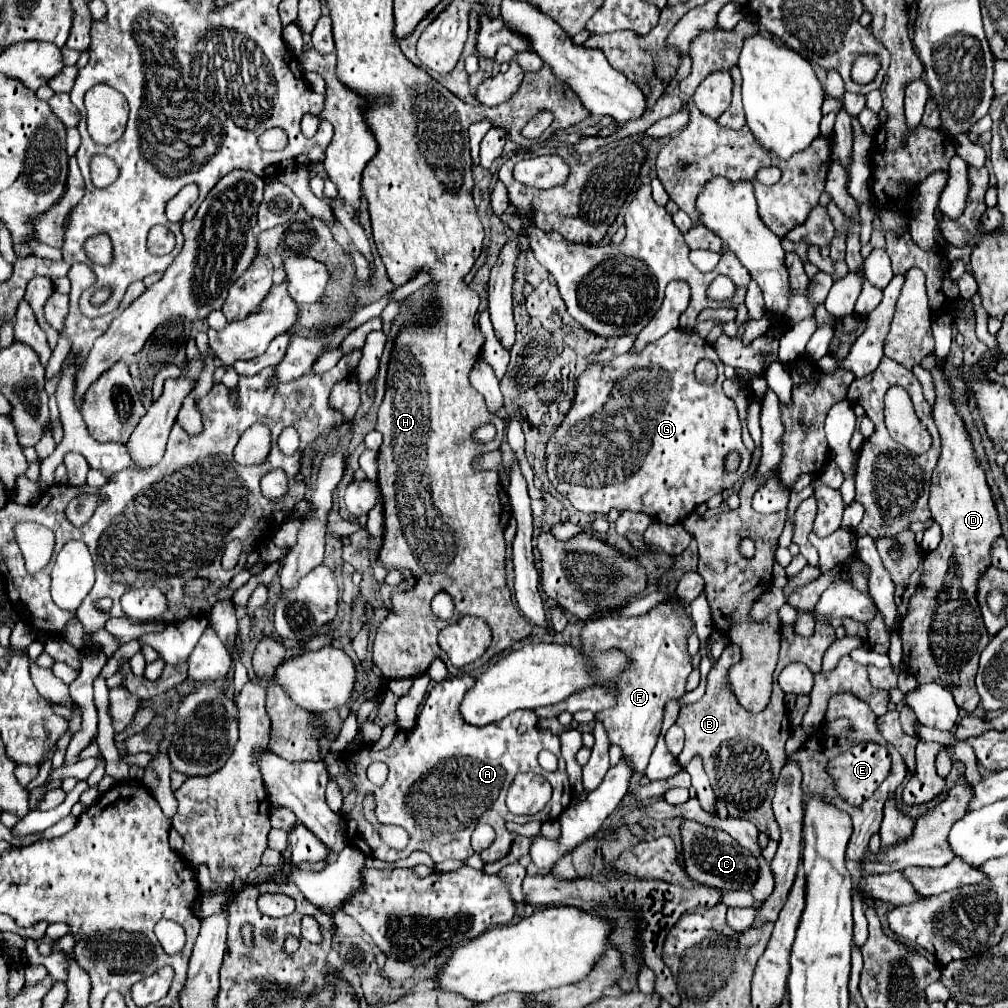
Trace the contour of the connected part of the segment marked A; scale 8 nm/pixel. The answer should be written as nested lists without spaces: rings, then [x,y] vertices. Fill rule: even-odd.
[[[461,675],[461,677],[453,677],[437,683],[429,691],[429,697],[425,699],[425,707],[421,715],[417,715],[417,725],[411,731],[397,731],[397,735],[393,737],[393,743],[383,751],[363,751],[363,749],[355,751],[355,755],[349,755],[345,759],[349,767],[347,777],[341,777],[341,779],[331,777],[343,787],[343,795],[347,795],[347,791],[351,789],[351,779],[353,779],[353,785],[357,787],[357,807],[345,815],[347,839],[351,845],[361,849],[367,857],[371,855],[381,861],[397,861],[397,859],[409,857],[413,851],[425,851],[433,857],[435,863],[441,863],[447,859],[467,859],[475,853],[471,845],[471,835],[477,823],[489,823],[495,829],[497,837],[491,843],[491,847],[481,851],[481,859],[483,863],[493,863],[507,855],[509,845],[515,839],[515,835],[509,835],[509,831],[505,829],[507,821],[515,821],[515,823],[553,821],[571,803],[573,791],[561,757],[559,737],[553,735],[549,729],[539,729],[533,711],[515,711],[507,715],[507,719],[499,723],[483,725],[483,727],[475,727],[467,723],[461,717],[459,705],[465,693],[473,685],[475,685],[473,675]],[[543,749],[549,749],[559,757],[559,769],[555,773],[547,773],[545,769],[539,767],[537,755]],[[373,761],[383,761],[389,767],[389,777],[383,787],[373,785],[367,779],[367,767]],[[519,763],[523,765],[523,769],[531,767],[535,773],[543,775],[553,787],[551,801],[545,805],[543,811],[535,815],[515,817],[505,807],[509,781],[513,781],[515,775],[521,773]],[[417,775],[419,775],[419,795],[417,795]],[[355,781],[363,781],[363,783],[355,783]],[[367,795],[375,797],[375,817],[379,823],[401,825],[409,831],[411,841],[407,849],[395,851],[379,839],[377,831],[363,815],[363,799]]]

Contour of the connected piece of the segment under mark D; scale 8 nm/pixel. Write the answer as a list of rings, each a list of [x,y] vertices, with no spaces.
[[[929,353],[927,357],[923,357],[921,367],[933,375],[933,385],[935,385],[933,419],[939,427],[941,443],[943,443],[941,459],[939,459],[937,467],[933,469],[931,489],[929,489],[929,507],[931,507],[933,519],[941,525],[943,539],[935,551],[929,551],[925,555],[925,571],[923,571],[919,591],[913,595],[911,611],[907,613],[907,617],[903,619],[901,629],[899,629],[899,635],[903,641],[903,663],[905,663],[905,669],[909,673],[913,673],[919,683],[931,683],[931,681],[937,681],[941,685],[957,683],[959,687],[953,691],[955,701],[959,701],[961,709],[975,711],[979,705],[975,673],[979,667],[979,655],[985,649],[985,645],[989,643],[989,633],[983,625],[981,611],[979,611],[979,605],[975,599],[975,583],[979,579],[979,571],[983,571],[983,567],[991,565],[989,549],[991,549],[993,539],[1001,535],[1001,523],[999,523],[999,515],[997,515],[997,507],[995,507],[991,489],[987,485],[985,469],[977,461],[977,453],[975,453],[971,435],[967,433],[967,427],[965,427],[961,415],[957,413],[957,405],[951,399],[953,389],[945,377],[945,371],[939,369],[939,365],[937,365],[937,355]]]

